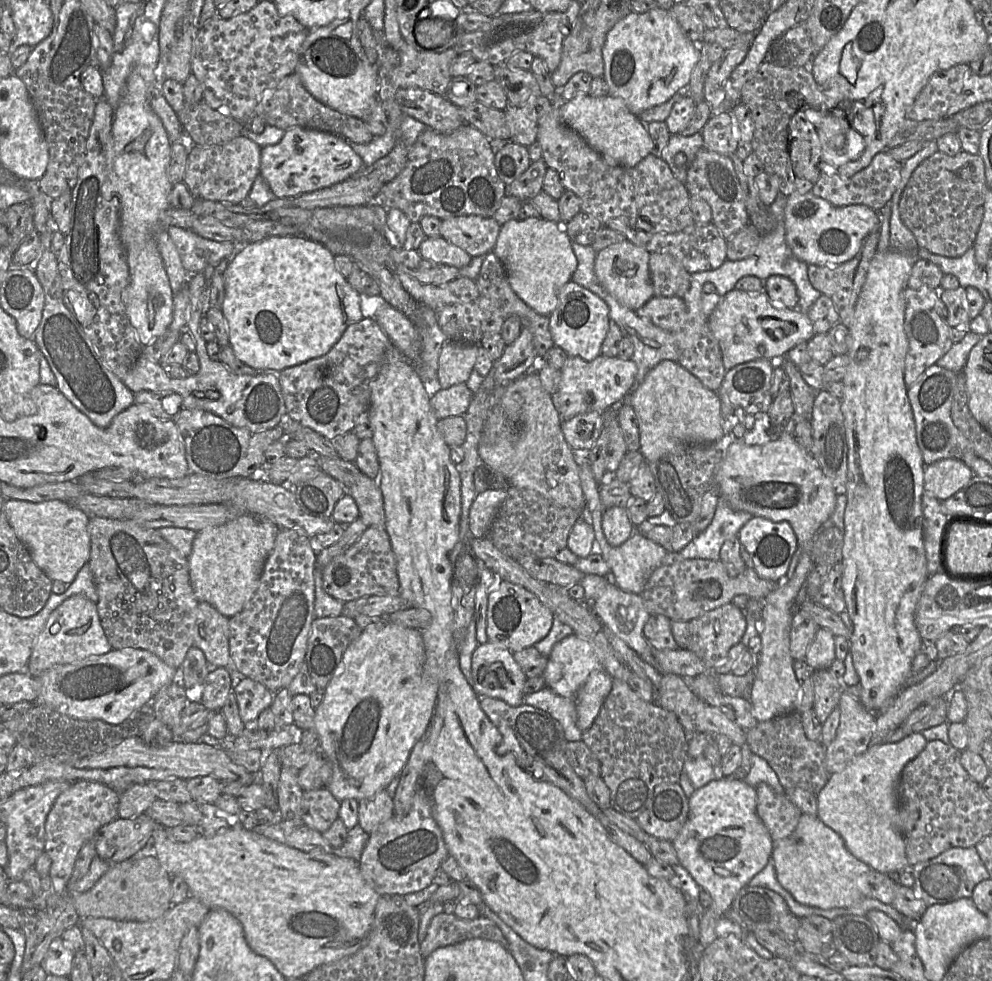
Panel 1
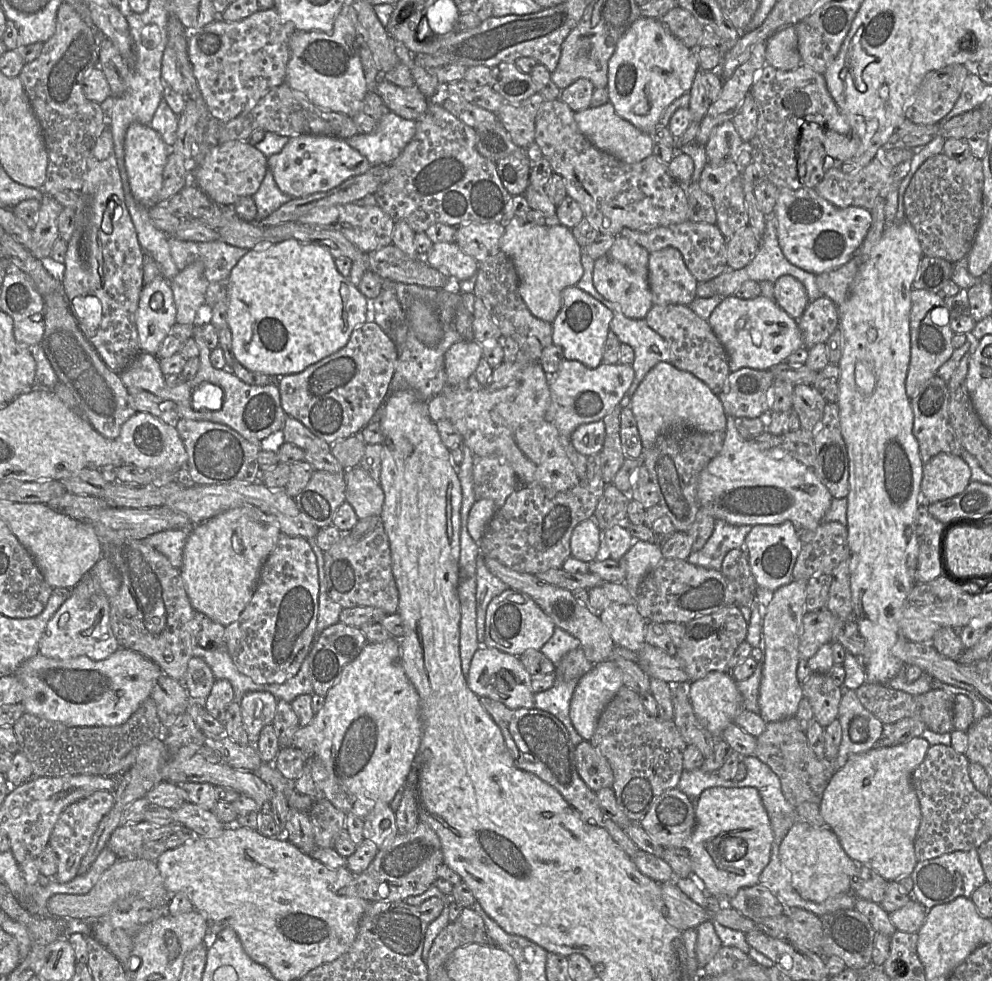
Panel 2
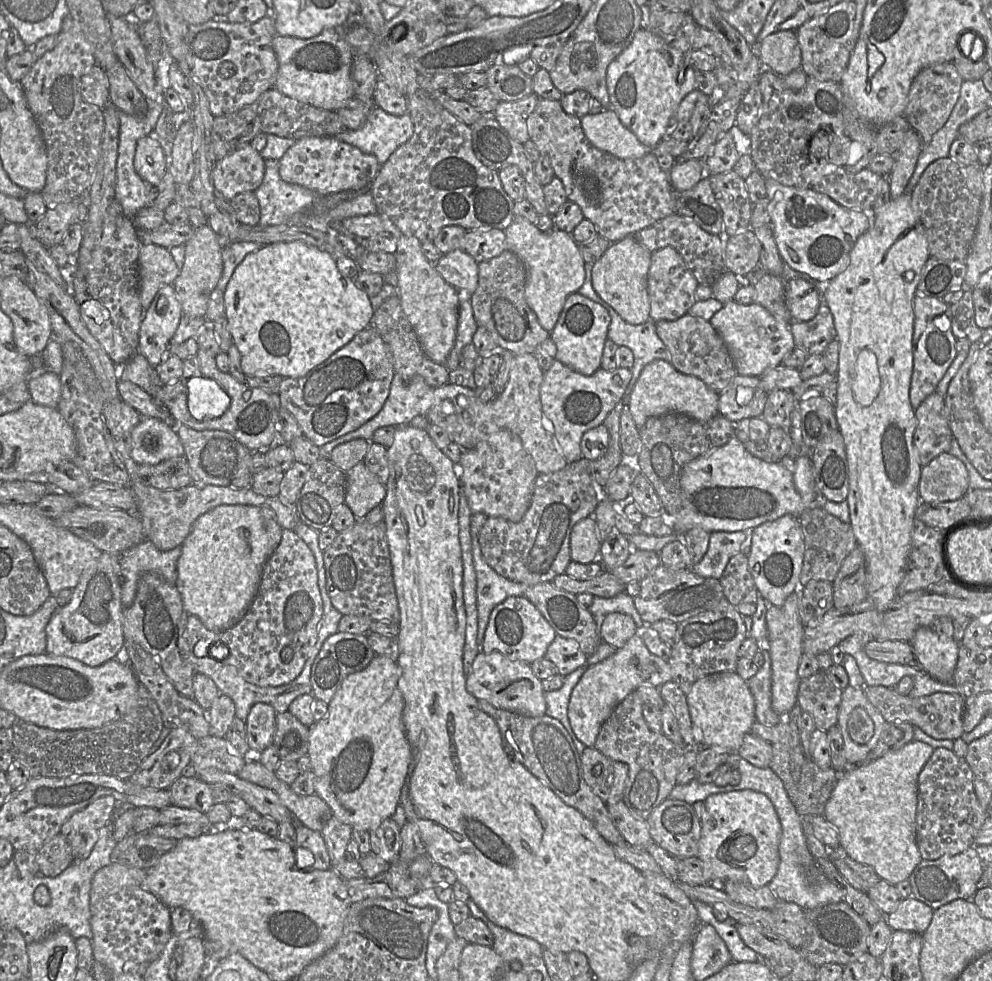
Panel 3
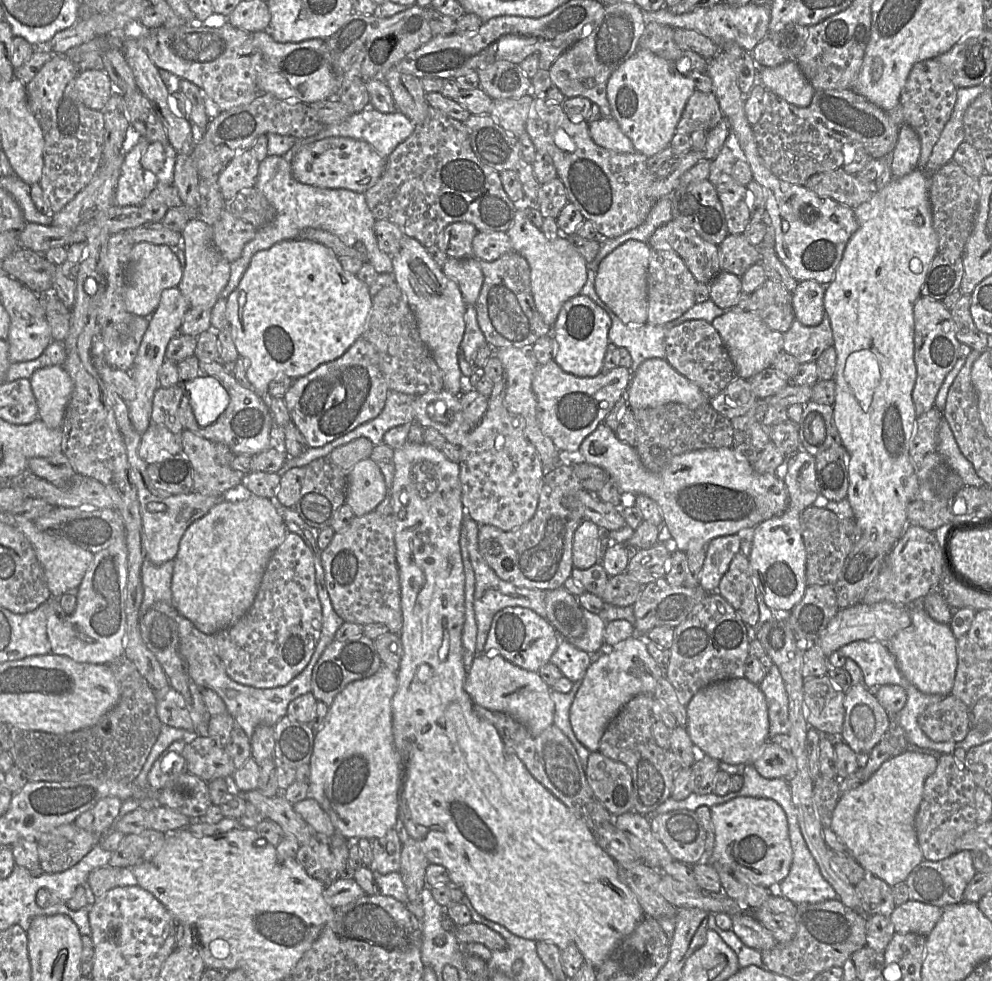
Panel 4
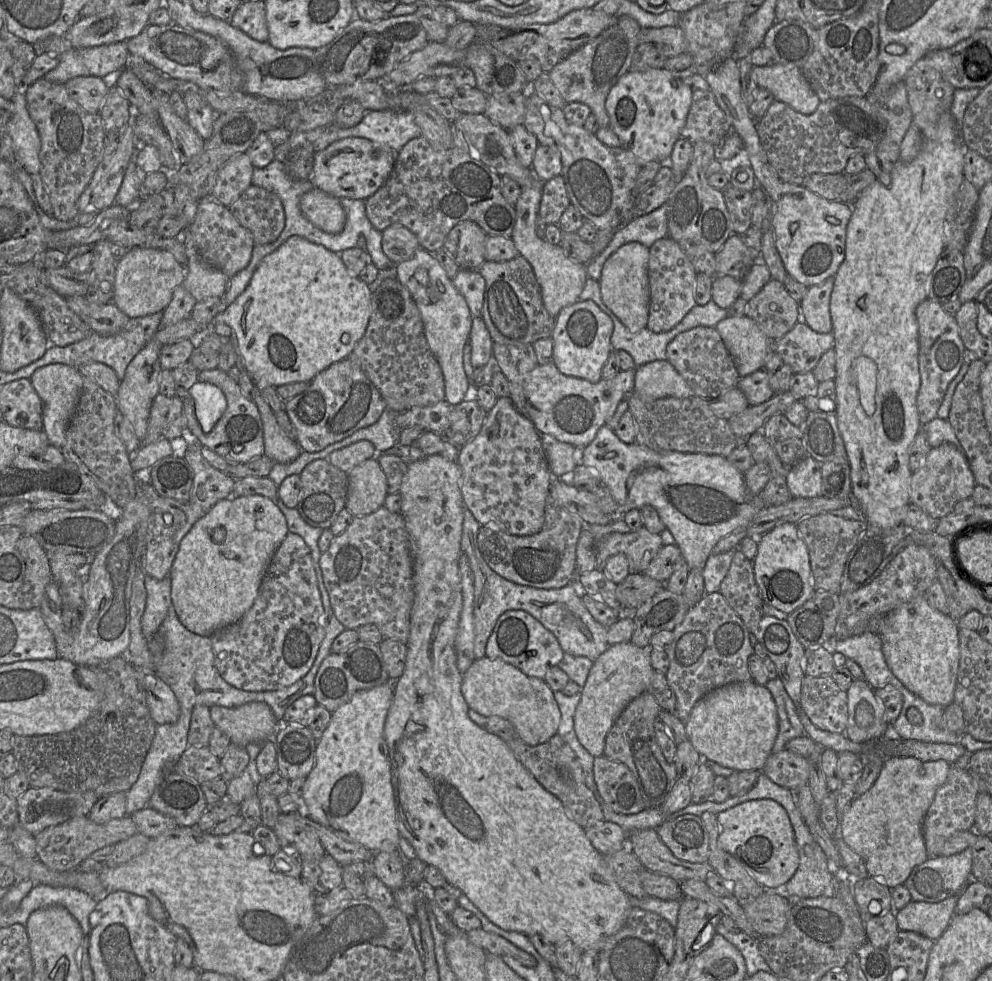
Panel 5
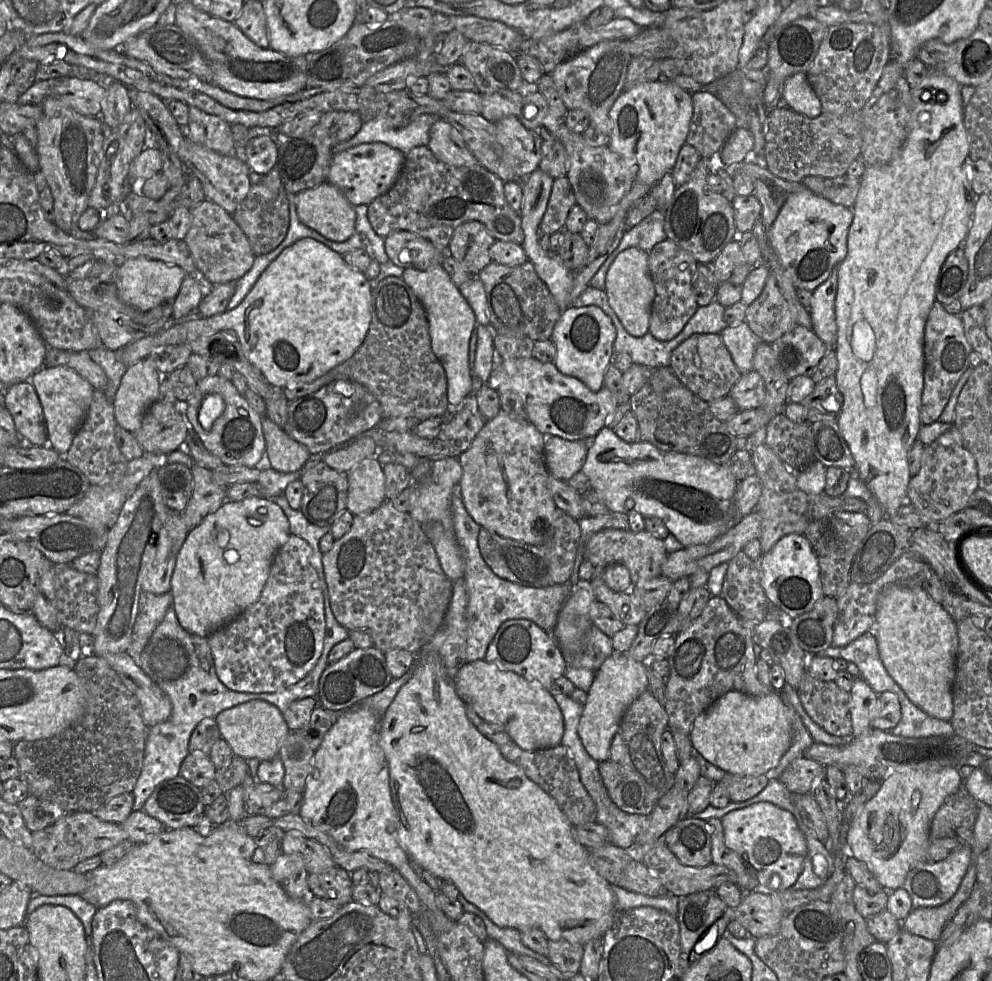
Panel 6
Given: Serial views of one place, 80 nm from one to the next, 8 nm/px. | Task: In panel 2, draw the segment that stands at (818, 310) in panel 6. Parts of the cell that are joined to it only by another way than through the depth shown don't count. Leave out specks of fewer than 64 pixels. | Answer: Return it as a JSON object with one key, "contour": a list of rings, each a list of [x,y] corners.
{"contour":[[[783,275],[774,282],[774,301],[795,320],[802,316],[809,304],[804,285],[789,275]]]}

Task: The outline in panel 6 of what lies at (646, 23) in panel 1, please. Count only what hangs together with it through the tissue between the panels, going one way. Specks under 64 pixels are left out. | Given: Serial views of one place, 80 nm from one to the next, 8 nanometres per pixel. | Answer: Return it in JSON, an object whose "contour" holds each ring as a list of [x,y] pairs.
{"contour":[[[672,80],[639,83],[624,90],[610,109],[610,148],[637,164],[637,180],[653,186],[666,173],[672,172],[679,151],[686,143],[692,115],[692,94]]]}

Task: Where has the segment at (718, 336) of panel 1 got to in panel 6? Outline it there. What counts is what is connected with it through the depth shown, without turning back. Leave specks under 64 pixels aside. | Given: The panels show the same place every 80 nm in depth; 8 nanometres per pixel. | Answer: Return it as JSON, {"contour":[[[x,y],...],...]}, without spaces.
{"contour":[[[744,321],[737,326],[727,326],[720,335],[739,372],[743,374],[753,370],[755,350],[761,340],[747,322]]]}

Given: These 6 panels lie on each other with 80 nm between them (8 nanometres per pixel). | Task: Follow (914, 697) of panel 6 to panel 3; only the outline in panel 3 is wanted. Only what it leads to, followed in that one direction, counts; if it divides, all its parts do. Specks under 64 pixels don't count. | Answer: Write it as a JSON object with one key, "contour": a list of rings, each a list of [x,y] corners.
{"contour":[[[920,627],[909,641],[922,668],[931,678],[951,683],[957,666],[959,646],[953,637],[937,634],[932,627]]]}

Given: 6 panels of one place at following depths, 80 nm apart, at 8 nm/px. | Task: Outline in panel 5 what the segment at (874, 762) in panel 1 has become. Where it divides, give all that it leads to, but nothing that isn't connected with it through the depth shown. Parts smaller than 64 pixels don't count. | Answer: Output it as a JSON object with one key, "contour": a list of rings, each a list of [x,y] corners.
{"contour":[[[886,759],[872,787],[854,798],[842,817],[844,842],[862,858],[869,876],[880,879],[890,889],[903,885],[912,870],[929,858],[923,838],[923,821],[936,791],[947,779],[950,765],[943,759]]]}

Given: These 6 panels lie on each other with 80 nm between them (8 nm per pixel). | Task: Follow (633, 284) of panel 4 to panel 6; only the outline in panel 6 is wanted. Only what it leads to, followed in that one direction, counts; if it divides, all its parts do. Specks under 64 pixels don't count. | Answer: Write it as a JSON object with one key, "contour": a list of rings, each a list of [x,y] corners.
{"contour":[[[637,247],[622,251],[607,272],[605,291],[610,306],[630,335],[641,337],[649,332],[655,297],[655,288],[649,271],[649,253]]]}

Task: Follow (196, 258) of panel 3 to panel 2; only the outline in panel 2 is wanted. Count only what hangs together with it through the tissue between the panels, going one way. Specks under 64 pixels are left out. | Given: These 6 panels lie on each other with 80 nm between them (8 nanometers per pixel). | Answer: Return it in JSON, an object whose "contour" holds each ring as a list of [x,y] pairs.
{"contour":[[[195,261],[179,271],[171,281],[176,306],[176,323],[194,323],[200,307],[206,303],[209,281],[205,276],[204,265]]]}

